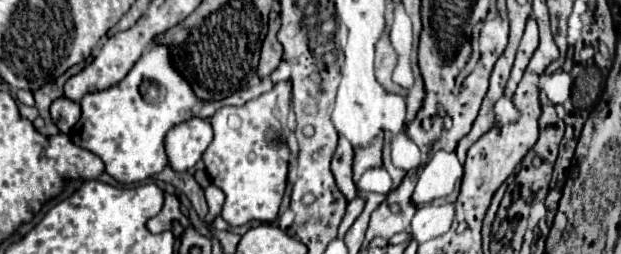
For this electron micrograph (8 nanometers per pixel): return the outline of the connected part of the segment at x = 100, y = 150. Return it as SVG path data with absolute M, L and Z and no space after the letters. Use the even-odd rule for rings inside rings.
M151 46L119 84L87 94L81 100L83 114L69 138L75 146L97 154L105 164L105 172L115 180L123 184L141 182L153 174L159 174L167 166L163 138L171 126L193 116L191 108L195 102L197 98L191 94L191 86L187 86L183 76L171 66L167 46ZM145 80L157 84L161 90L153 102L147 102L139 92L139 86Z

